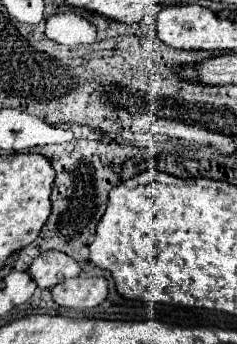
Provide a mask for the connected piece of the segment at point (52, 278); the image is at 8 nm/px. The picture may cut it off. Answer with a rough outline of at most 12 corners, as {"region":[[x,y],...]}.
{"region":[[43,252],[29,266],[39,288],[81,274],[65,252]]}

